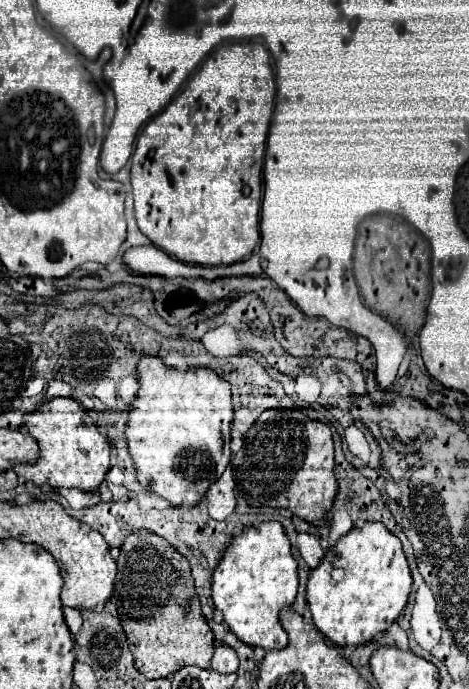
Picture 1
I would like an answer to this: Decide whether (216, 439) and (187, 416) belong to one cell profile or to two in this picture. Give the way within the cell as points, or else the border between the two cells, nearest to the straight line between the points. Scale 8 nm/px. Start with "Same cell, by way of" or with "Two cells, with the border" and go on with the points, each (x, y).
Same cell, by way of (200, 429)

